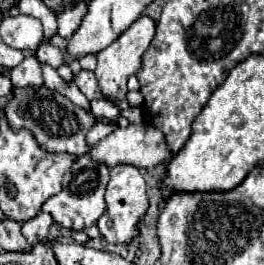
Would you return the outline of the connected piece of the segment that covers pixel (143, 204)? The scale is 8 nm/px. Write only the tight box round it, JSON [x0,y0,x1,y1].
[97,164,149,244]

